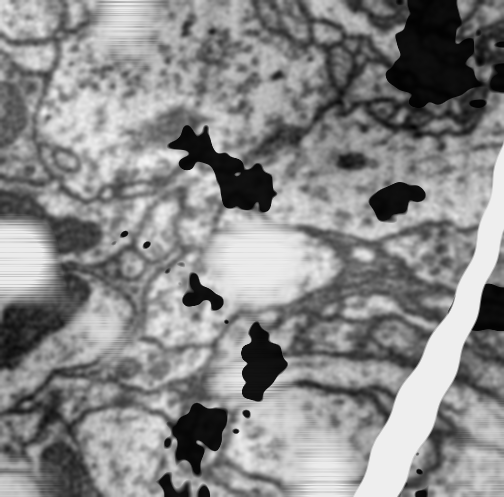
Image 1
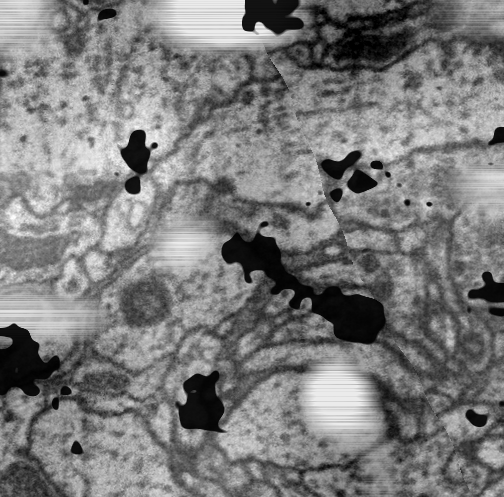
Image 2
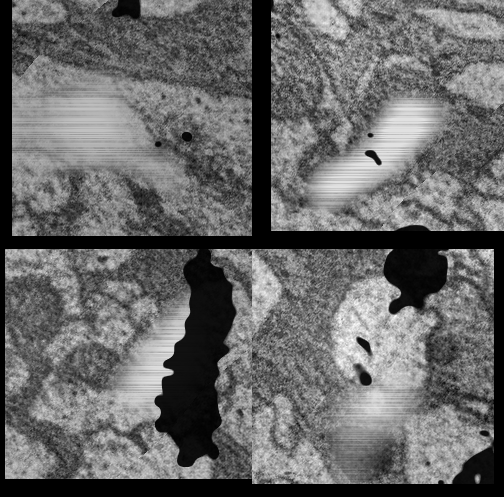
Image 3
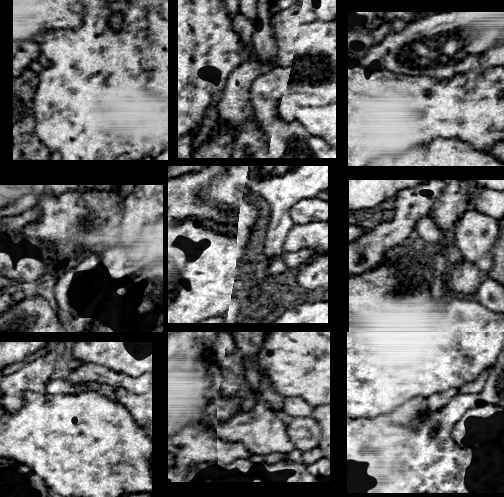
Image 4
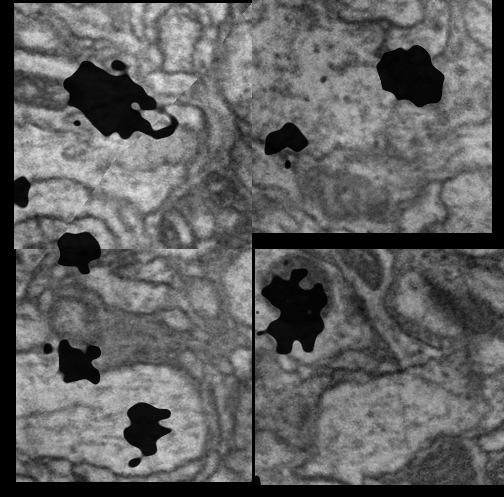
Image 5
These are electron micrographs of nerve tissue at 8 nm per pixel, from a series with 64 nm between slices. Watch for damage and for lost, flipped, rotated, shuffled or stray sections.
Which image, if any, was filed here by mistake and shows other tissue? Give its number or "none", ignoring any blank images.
3

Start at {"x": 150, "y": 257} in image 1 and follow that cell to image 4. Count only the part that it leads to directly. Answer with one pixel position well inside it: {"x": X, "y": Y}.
{"x": 152, "y": 197}

